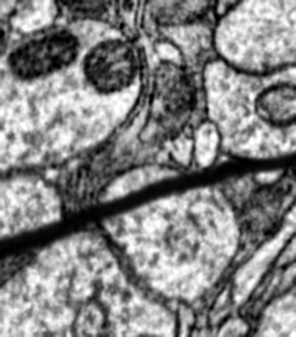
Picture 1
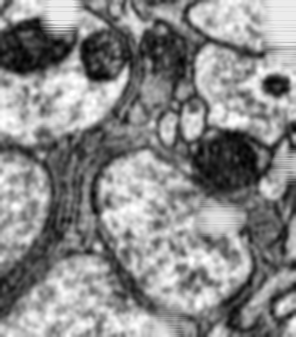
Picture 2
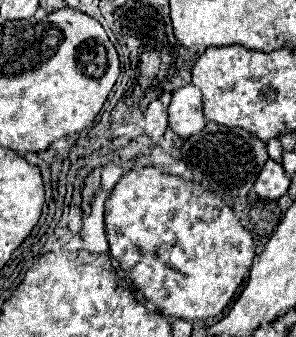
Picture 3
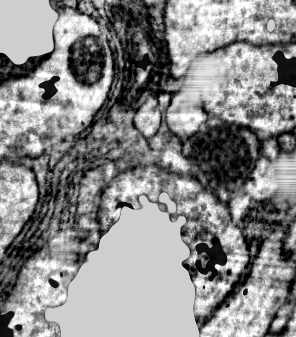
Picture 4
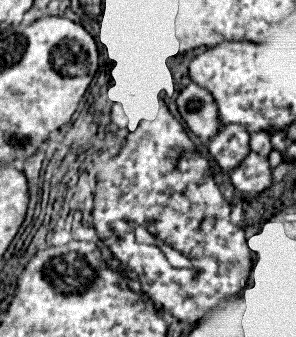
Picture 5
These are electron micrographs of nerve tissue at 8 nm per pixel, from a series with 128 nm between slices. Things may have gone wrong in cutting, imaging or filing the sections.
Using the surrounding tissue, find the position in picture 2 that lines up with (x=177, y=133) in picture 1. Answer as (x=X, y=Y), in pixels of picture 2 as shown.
(x=169, y=110)

